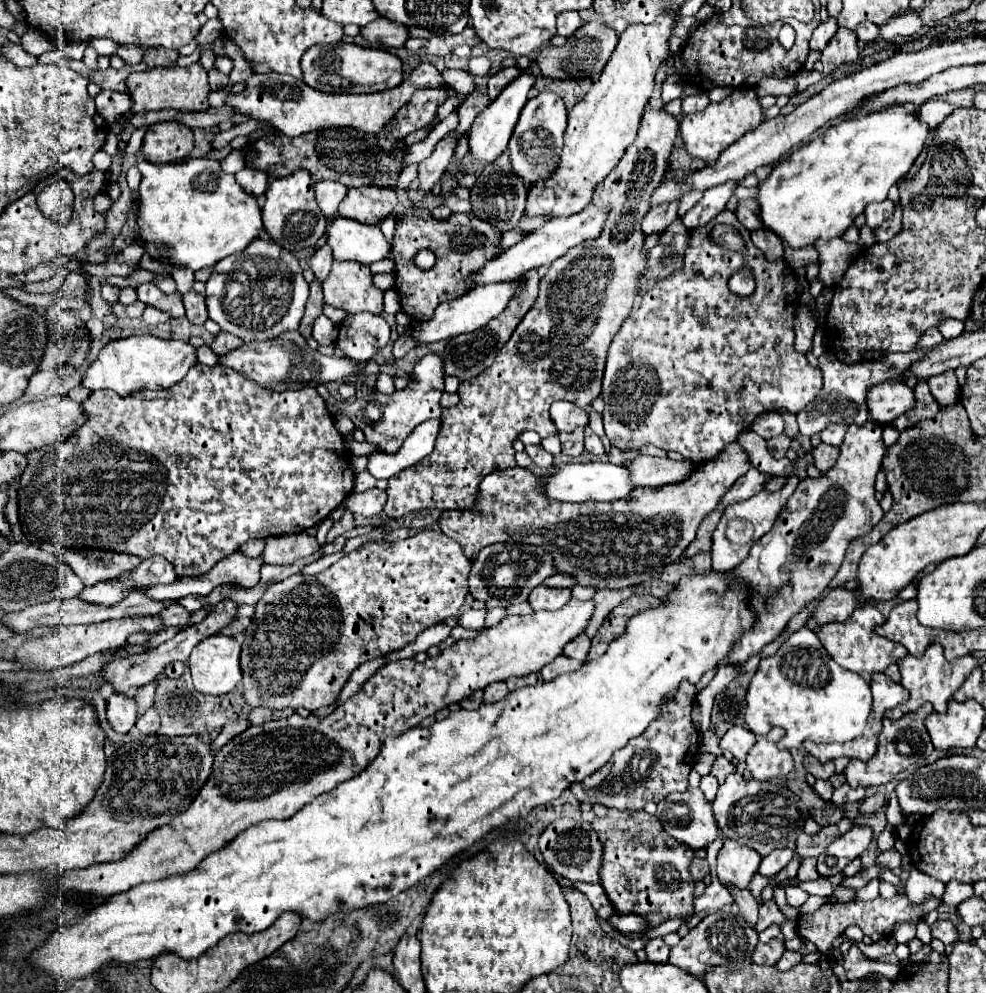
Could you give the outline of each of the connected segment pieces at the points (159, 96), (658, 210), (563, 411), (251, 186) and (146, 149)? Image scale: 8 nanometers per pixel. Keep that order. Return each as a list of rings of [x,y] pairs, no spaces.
[[[201,62],[191,66],[173,66],[173,68],[151,68],[145,72],[133,72],[127,78],[127,90],[133,98],[131,112],[149,112],[149,110],[163,110],[163,108],[177,108],[183,112],[199,112],[209,108],[209,82],[207,70]]]
[[[673,200],[673,202],[665,202],[665,204],[659,204],[655,208],[651,208],[651,212],[647,212],[647,216],[643,218],[643,234],[655,234],[655,232],[663,232],[673,220],[677,220],[677,206],[679,206],[679,200]]]
[[[555,402],[551,406],[551,420],[557,426],[557,432],[571,432],[579,426],[587,426],[587,412],[579,406],[573,406],[571,402]]]
[[[243,168],[241,172],[235,174],[235,178],[237,178],[237,182],[239,182],[243,188],[247,188],[251,194],[261,196],[261,194],[265,194],[265,190],[267,190],[267,180],[269,180],[269,176],[267,176],[265,172],[261,172],[261,170]]]
[[[159,122],[149,126],[141,154],[151,164],[177,162],[193,150],[193,130],[179,122]]]

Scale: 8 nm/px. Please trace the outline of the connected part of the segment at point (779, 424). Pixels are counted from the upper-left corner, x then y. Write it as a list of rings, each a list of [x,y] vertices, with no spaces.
[[[761,414],[761,418],[757,418],[757,422],[753,422],[753,430],[759,436],[763,436],[765,440],[783,434],[783,428],[785,428],[783,416],[765,416],[765,414]]]

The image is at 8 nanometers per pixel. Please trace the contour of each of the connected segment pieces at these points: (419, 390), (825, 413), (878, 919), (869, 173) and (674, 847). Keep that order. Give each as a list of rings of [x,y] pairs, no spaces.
[[[429,352],[423,358],[417,360],[413,372],[409,374],[409,384],[403,390],[395,390],[393,394],[379,394],[371,392],[363,398],[357,398],[353,402],[349,400],[337,400],[325,386],[315,386],[317,392],[325,398],[329,406],[335,406],[335,416],[349,416],[351,406],[351,420],[355,428],[361,428],[369,442],[379,444],[383,452],[397,452],[403,444],[403,440],[413,432],[413,428],[429,418],[441,418],[441,394],[443,394],[443,358],[441,354]]]
[[[913,350],[907,354],[885,354],[879,360],[861,360],[857,364],[845,364],[833,352],[825,352],[819,358],[819,368],[823,370],[825,384],[823,384],[821,394],[813,402],[809,402],[809,406],[805,406],[805,410],[801,410],[801,414],[797,414],[799,432],[803,436],[811,438],[833,422],[843,424],[843,426],[851,426],[851,424],[861,426],[863,422],[869,420],[869,412],[865,406],[865,390],[869,386],[875,386],[875,384],[881,384],[881,382],[893,378],[893,374],[897,374],[897,370],[905,370],[905,366],[909,366],[909,362],[913,362],[913,358],[921,358],[921,354],[925,354],[925,350]]]
[[[895,894],[893,898],[885,900],[885,898],[875,898],[875,900],[869,900],[869,902],[863,902],[863,900],[851,900],[851,902],[827,902],[823,904],[819,910],[815,910],[813,914],[801,914],[799,920],[797,920],[797,932],[801,938],[813,942],[817,946],[817,950],[821,952],[829,952],[831,950],[831,942],[835,938],[839,938],[847,926],[855,924],[859,926],[867,936],[873,938],[873,942],[877,942],[879,938],[885,938],[893,932],[893,928],[901,922],[917,922],[917,920],[923,920],[923,916],[931,910],[935,910],[937,906],[941,904],[939,898],[931,896],[927,898],[923,904],[911,904],[907,894]]]
[[[893,106],[889,110],[841,120],[829,126],[823,134],[795,150],[787,160],[781,160],[769,178],[759,186],[757,202],[761,204],[763,226],[773,230],[793,248],[811,246],[817,238],[835,238],[837,234],[843,234],[869,202],[887,200],[889,188],[907,176],[917,156],[925,148],[925,140],[931,130],[933,128],[929,124],[917,118],[915,110],[907,112],[905,106]]]
[[[609,808],[607,816],[595,818],[591,826],[601,838],[605,850],[601,886],[605,888],[617,914],[639,914],[651,924],[651,928],[655,928],[669,918],[689,916],[693,912],[695,882],[689,872],[693,850],[673,842],[655,816],[645,810],[619,812]]]

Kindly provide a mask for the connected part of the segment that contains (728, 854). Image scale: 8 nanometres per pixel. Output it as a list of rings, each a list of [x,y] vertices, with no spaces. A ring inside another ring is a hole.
[[[725,838],[723,848],[717,854],[717,878],[721,884],[735,884],[747,888],[749,880],[757,872],[761,856],[749,846],[741,846],[735,840]]]

